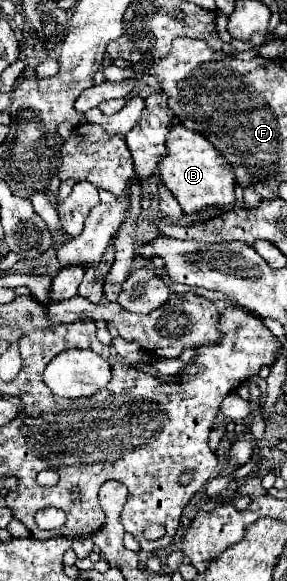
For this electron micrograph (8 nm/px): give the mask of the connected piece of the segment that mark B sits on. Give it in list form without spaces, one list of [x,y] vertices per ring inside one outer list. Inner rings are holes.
[[[174,123],[168,137],[168,155],[160,161],[160,179],[178,199],[184,213],[192,215],[204,207],[224,207],[234,201],[236,177],[228,161],[224,161],[222,153],[200,133],[186,129],[182,123]]]

